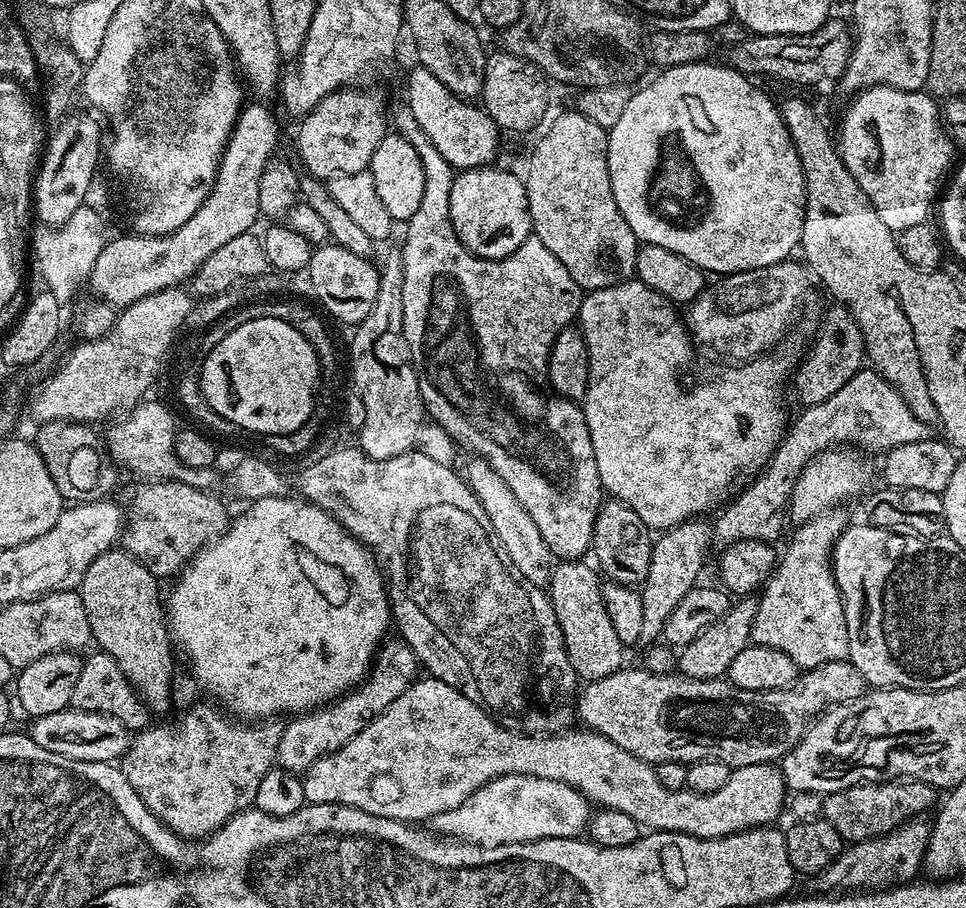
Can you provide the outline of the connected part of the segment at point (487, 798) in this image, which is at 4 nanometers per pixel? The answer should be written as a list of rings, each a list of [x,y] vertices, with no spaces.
[[[506,774],[485,782],[457,808],[431,817],[430,824],[439,835],[467,840],[469,844],[525,844],[546,838],[579,837],[587,829],[589,815],[588,797],[566,782],[530,774]]]

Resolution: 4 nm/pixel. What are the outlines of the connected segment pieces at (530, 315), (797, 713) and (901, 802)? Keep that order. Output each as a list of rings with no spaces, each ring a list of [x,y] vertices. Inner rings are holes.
[[[400,106],[397,110],[396,124],[400,127],[397,128],[399,135],[405,136],[410,146],[418,150],[418,158],[422,158],[422,170],[426,174],[422,203],[403,225],[404,245],[398,248],[402,258],[402,330],[412,360],[418,360],[416,374],[422,374],[424,380],[424,366],[442,362],[438,364],[438,372],[434,368],[434,384],[440,374],[444,374],[444,378],[464,378],[466,384],[468,380],[474,380],[474,388],[480,390],[480,398],[496,400],[500,406],[500,454],[494,456],[488,446],[473,446],[471,451],[491,466],[498,478],[510,486],[510,490],[514,490],[514,498],[518,498],[518,502],[526,506],[526,514],[534,518],[553,557],[560,560],[581,559],[585,555],[583,552],[587,553],[592,547],[595,519],[606,500],[606,493],[600,484],[598,462],[594,458],[594,446],[590,442],[583,407],[575,400],[546,390],[544,383],[548,375],[550,350],[561,330],[577,319],[582,289],[576,285],[574,278],[570,278],[566,266],[562,266],[562,262],[558,262],[558,258],[542,246],[535,234],[528,236],[526,242],[522,242],[522,246],[504,260],[482,260],[462,246],[450,222],[450,190],[456,180],[452,164],[434,150],[434,142],[422,134],[407,107]],[[436,330],[438,360],[434,356],[436,350],[424,344],[426,336],[436,336]]]
[[[848,660],[809,668],[790,687],[761,692],[736,688],[724,678],[691,680],[679,674],[654,674],[645,672],[640,666],[628,667],[621,667],[619,672],[606,678],[587,681],[579,689],[574,707],[579,723],[584,723],[581,725],[585,729],[600,733],[622,750],[653,766],[662,762],[690,765],[699,760],[717,760],[733,769],[779,761],[804,737],[804,731],[824,709],[834,704],[845,704],[847,700],[861,695],[866,688],[864,679]]]
[[[897,778],[887,780],[885,784],[859,784],[846,790],[827,793],[823,797],[822,819],[830,822],[830,826],[834,826],[834,830],[838,830],[838,834],[846,842],[869,840],[894,830],[899,824],[905,824],[908,820],[923,817],[924,811],[932,803],[933,805],[937,803],[936,796],[938,800],[937,789],[921,780]]]

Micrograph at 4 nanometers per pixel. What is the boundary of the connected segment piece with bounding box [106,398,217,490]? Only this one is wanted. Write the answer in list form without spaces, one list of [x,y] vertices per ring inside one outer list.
[[[145,398],[135,408],[112,423],[107,425],[109,428],[108,440],[106,436],[106,452],[121,469],[129,468],[130,471],[137,472],[140,478],[177,480],[186,486],[211,489],[211,484],[216,480],[215,467],[201,470],[178,462],[178,454],[174,454],[174,438],[178,431],[178,423],[176,424],[171,410],[166,405]]]

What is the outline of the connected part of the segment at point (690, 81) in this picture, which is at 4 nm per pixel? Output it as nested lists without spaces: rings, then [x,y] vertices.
[[[712,62],[683,64],[663,69],[659,73],[660,77],[650,81],[641,92],[636,90],[631,93],[629,104],[608,134],[608,169],[610,186],[614,190],[614,202],[618,202],[618,210],[622,210],[622,218],[626,218],[630,230],[634,230],[637,241],[663,246],[665,250],[686,258],[694,266],[703,268],[705,273],[745,272],[781,264],[793,255],[792,251],[795,253],[800,247],[804,221],[804,175],[800,159],[780,117],[777,101],[772,101],[762,89],[755,88],[747,80],[749,77],[737,68],[730,68],[723,62],[708,63]]]

